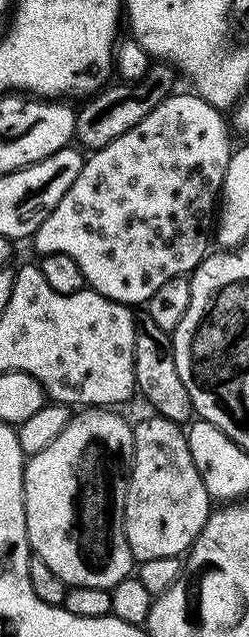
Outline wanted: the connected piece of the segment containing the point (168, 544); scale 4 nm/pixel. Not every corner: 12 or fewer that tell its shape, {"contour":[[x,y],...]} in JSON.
{"contour":[[182,424],[133,427],[134,560],[184,556],[211,500]]}

